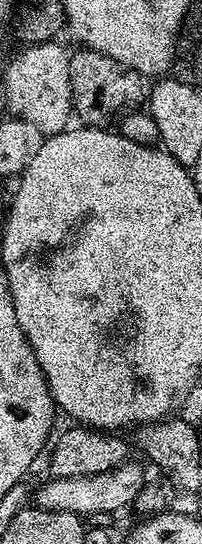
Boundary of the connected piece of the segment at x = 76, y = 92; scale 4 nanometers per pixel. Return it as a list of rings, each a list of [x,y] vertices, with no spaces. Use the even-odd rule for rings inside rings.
[[[82,47],[75,51],[69,56],[68,61],[73,114],[81,124],[88,127],[107,124],[108,119],[113,116],[114,119],[124,108],[134,107],[143,102],[146,83],[140,74],[118,63],[113,57],[102,55],[93,49]]]

